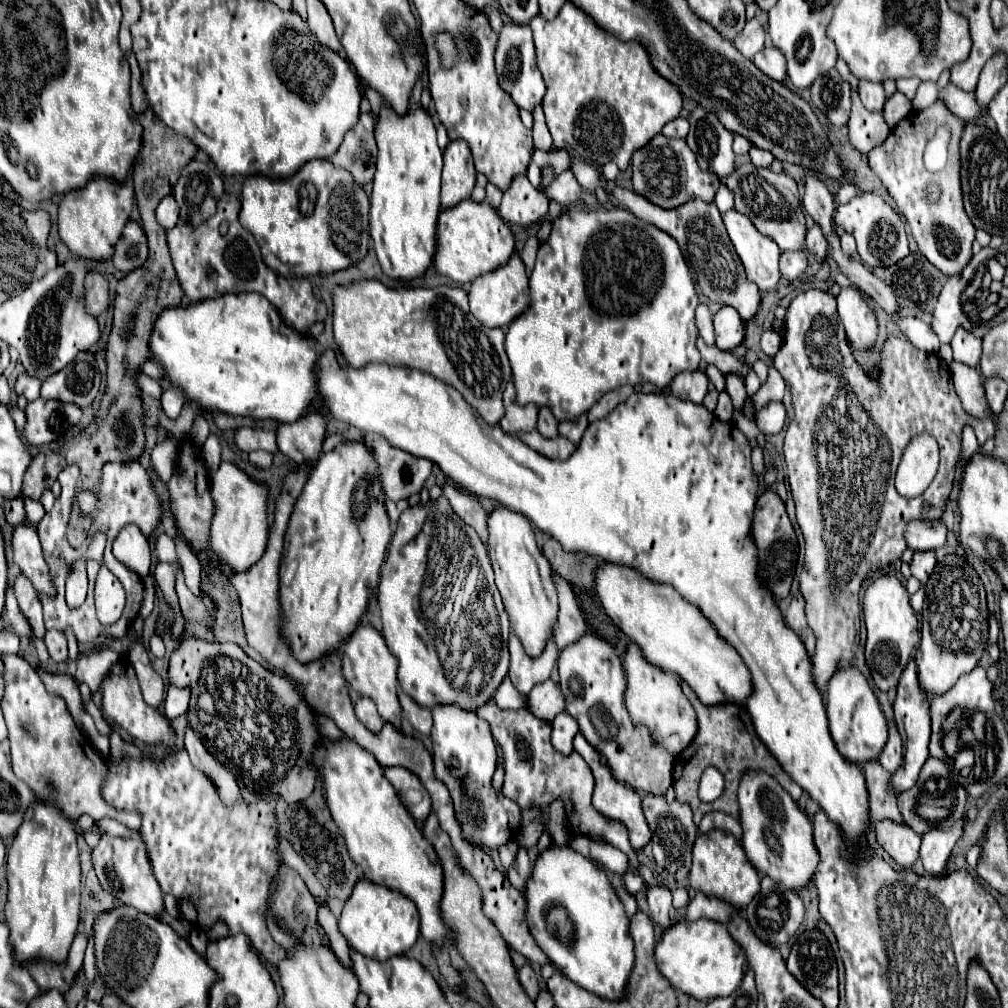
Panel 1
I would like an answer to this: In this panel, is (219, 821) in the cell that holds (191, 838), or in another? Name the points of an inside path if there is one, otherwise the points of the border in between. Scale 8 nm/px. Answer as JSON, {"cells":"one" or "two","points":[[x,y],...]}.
{"cells":"one","points":[[203,820]]}

